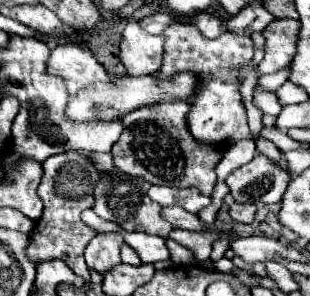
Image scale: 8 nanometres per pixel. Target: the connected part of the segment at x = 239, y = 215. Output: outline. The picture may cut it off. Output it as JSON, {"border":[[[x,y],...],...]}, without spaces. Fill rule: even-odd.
{"border":[[[230,203],[228,211],[230,211],[230,217],[236,223],[252,223],[254,221],[254,213],[256,213],[256,205],[252,205],[252,203],[246,203],[246,205]]]}

